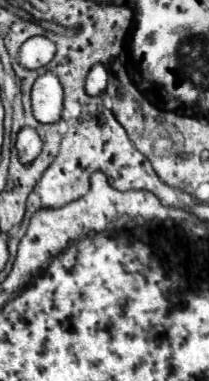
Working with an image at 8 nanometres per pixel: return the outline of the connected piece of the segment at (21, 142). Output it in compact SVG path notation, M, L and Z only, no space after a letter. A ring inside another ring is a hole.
M24 127L18 133L16 139L16 149L18 149L18 157L22 163L32 163L32 159L36 159L42 151L42 141L38 137L38 133L30 127Z

